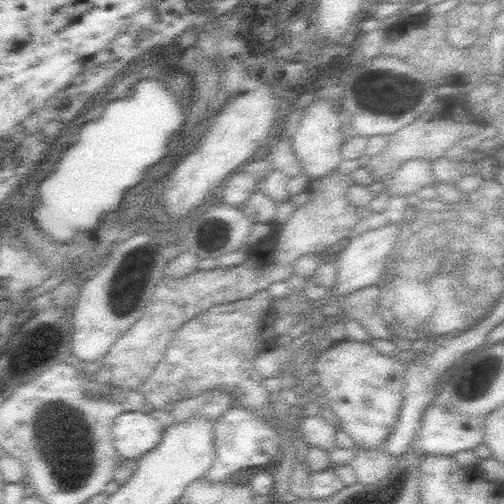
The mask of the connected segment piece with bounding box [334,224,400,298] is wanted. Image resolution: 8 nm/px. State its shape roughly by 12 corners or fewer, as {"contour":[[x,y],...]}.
{"contour":[[400,226],[350,240],[340,256],[334,296],[376,284]]}

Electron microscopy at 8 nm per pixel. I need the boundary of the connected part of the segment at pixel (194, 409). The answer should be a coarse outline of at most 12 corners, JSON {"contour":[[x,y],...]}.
{"contour":[[210,390],[184,398],[174,408],[176,424],[192,416],[218,420],[230,410],[230,394]]}

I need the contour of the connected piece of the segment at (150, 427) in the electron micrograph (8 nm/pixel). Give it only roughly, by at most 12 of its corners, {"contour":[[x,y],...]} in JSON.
{"contour":[[144,412],[116,418],[112,434],[126,460],[160,444],[164,426]]}

